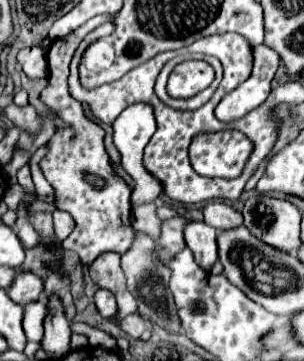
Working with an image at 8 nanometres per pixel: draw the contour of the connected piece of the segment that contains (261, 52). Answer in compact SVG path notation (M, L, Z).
M266 45L254 47L254 67L250 77L238 85L234 91L226 93L226 97L216 107L216 119L230 123L244 115L248 115L252 109L260 107L268 93L270 83L280 65L280 57Z

